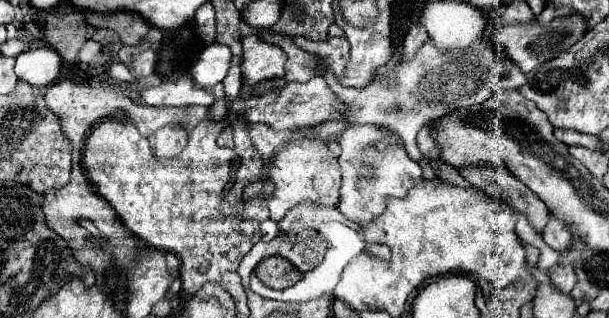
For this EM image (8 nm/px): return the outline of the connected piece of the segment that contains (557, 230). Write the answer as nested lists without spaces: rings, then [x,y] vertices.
[[[549,219],[545,231],[543,231],[543,239],[549,247],[553,247],[559,253],[569,253],[573,247],[573,233],[563,225],[557,223],[557,219]]]

